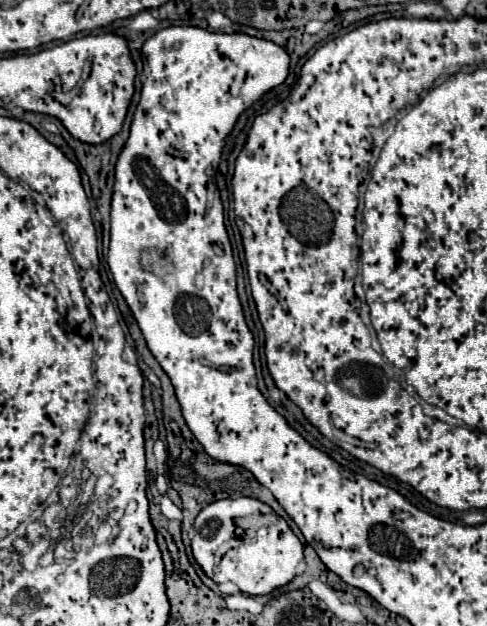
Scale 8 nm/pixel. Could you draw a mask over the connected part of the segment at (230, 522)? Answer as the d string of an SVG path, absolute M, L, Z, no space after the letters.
M255 498L215 500L195 518L191 550L203 572L221 582L235 582L241 592L263 596L293 580L297 564L303 560L303 544L289 524L271 506Z

